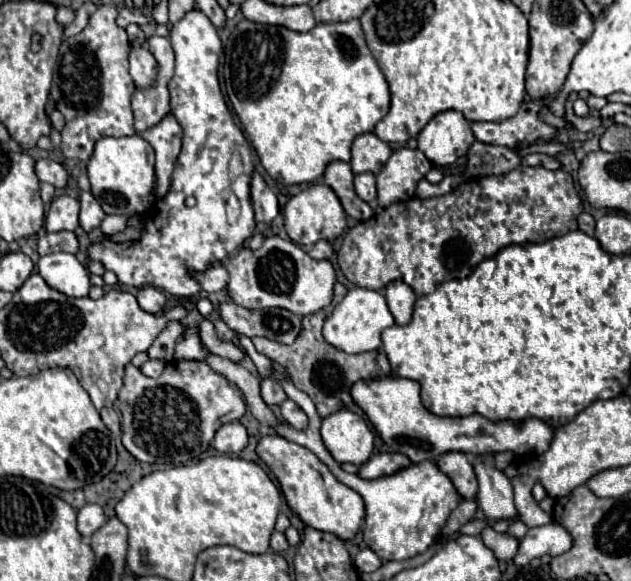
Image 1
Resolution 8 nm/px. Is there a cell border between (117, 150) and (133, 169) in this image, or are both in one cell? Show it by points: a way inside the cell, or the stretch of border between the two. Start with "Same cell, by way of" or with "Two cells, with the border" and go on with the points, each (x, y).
Same cell, by way of (120, 163)

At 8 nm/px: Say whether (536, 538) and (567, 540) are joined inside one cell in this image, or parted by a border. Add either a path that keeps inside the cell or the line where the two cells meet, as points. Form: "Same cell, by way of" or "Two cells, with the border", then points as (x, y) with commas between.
Same cell, by way of (551, 540)

